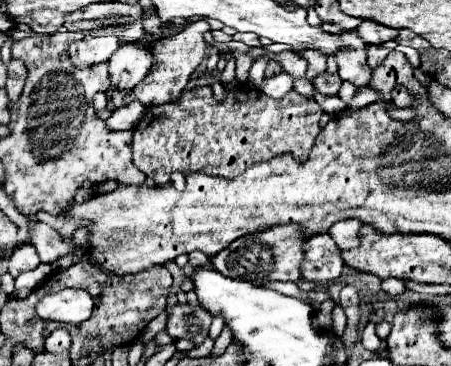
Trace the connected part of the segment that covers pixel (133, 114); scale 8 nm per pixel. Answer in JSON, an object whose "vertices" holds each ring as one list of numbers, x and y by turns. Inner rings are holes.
{"vertices":[[135,100,127,106,117,108,113,112,113,116,107,120,107,126,111,130,133,130,137,126,137,122,141,120,143,112,145,112,145,106,139,100]]}

